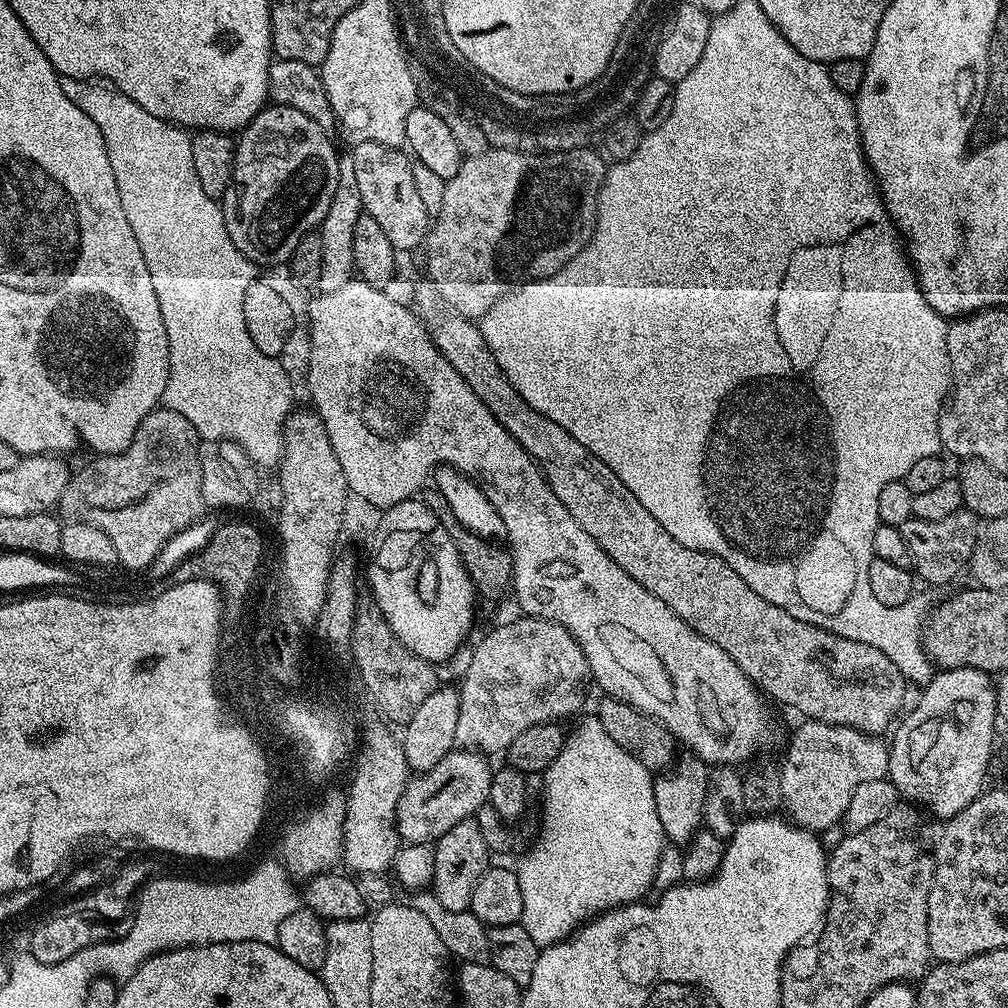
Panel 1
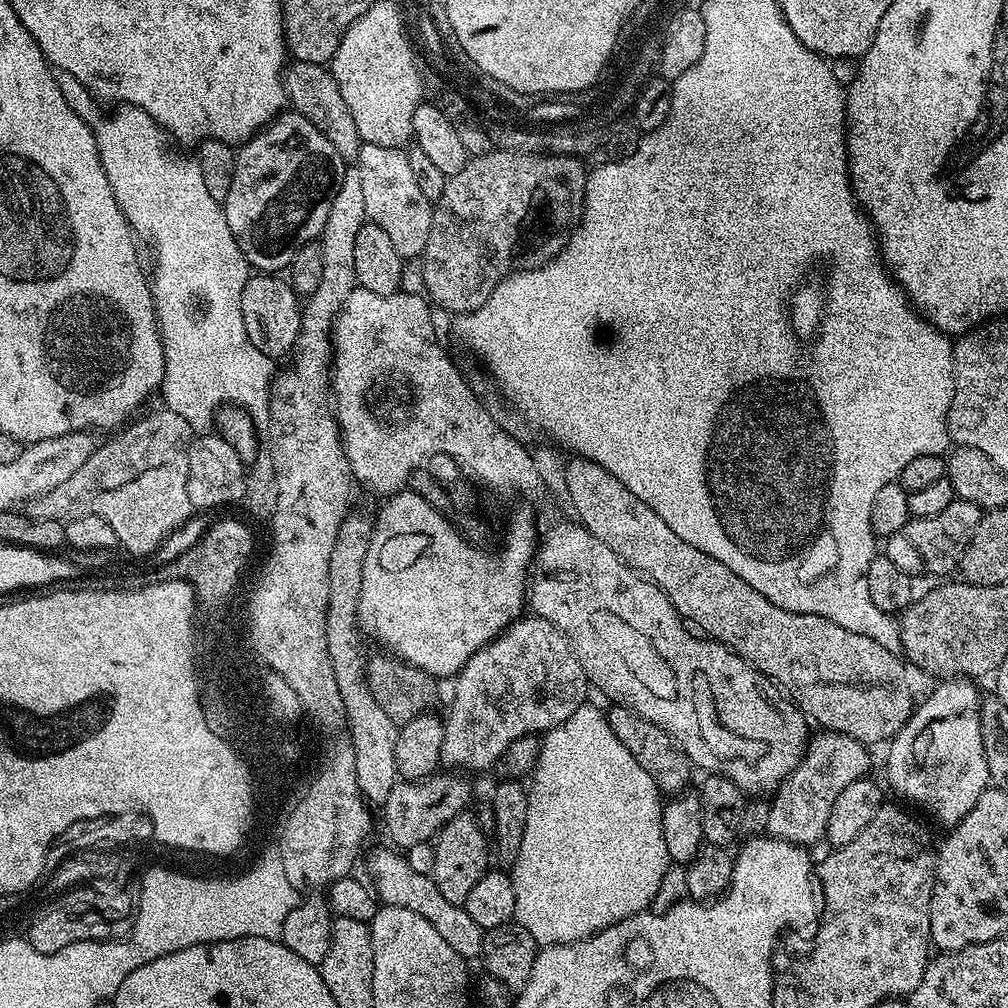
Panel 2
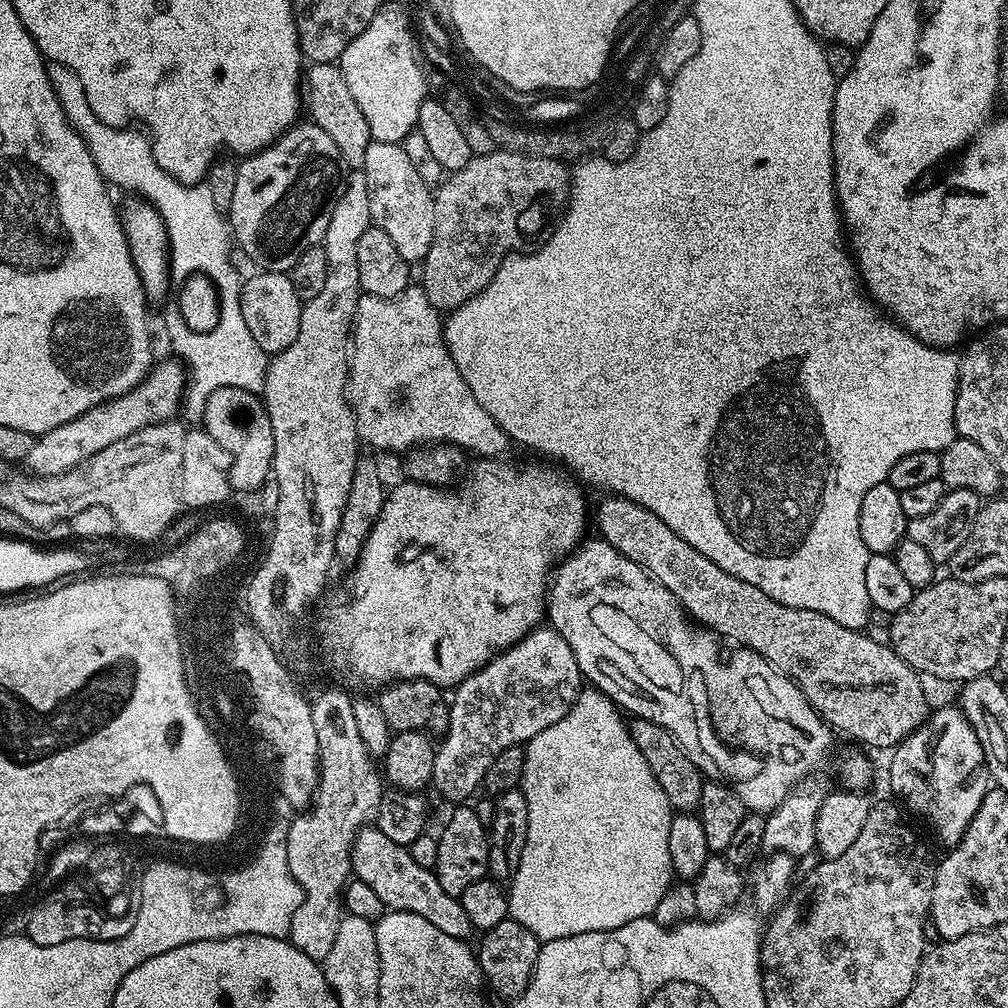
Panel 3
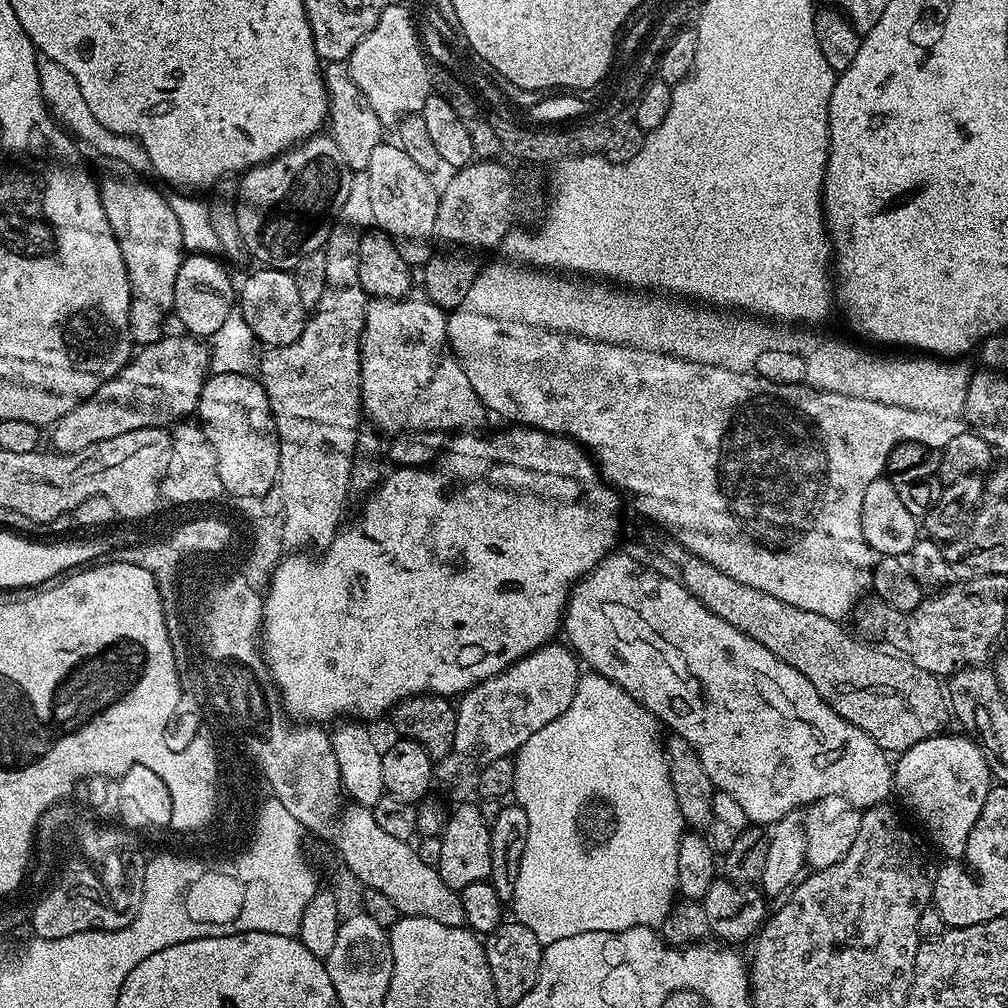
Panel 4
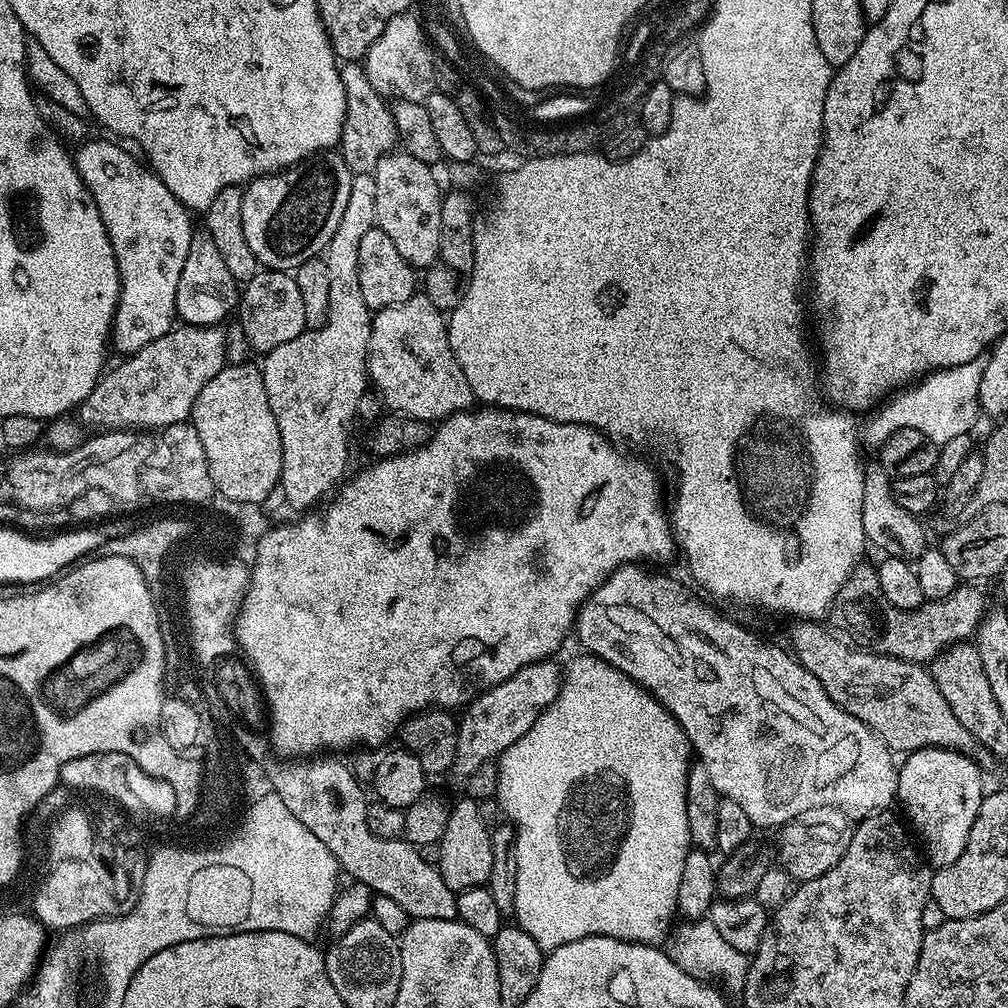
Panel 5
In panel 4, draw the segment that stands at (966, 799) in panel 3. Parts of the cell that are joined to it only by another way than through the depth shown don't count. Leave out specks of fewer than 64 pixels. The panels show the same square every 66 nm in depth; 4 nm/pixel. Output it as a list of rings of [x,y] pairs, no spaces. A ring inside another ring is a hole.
[[[948,735],[931,736],[899,753],[894,764],[894,790],[916,808],[917,822],[936,843],[937,850],[948,856],[944,858],[960,858],[970,830],[974,830],[974,822],[982,814],[982,802],[986,802],[986,794],[994,786],[994,777],[988,768],[988,756],[975,739]]]

